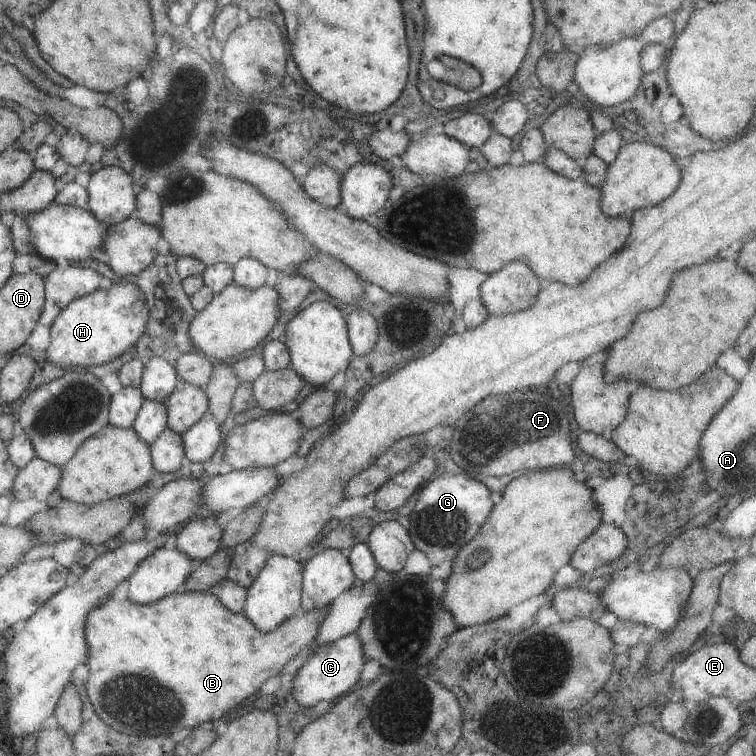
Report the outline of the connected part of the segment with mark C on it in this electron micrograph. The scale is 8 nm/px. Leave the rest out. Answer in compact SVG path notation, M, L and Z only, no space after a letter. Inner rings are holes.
M354 633L347 634L334 642L318 645L312 652L313 654L307 659L298 661L293 666L291 694L298 706L307 709L320 703L328 704L361 684L358 677L366 659Z

